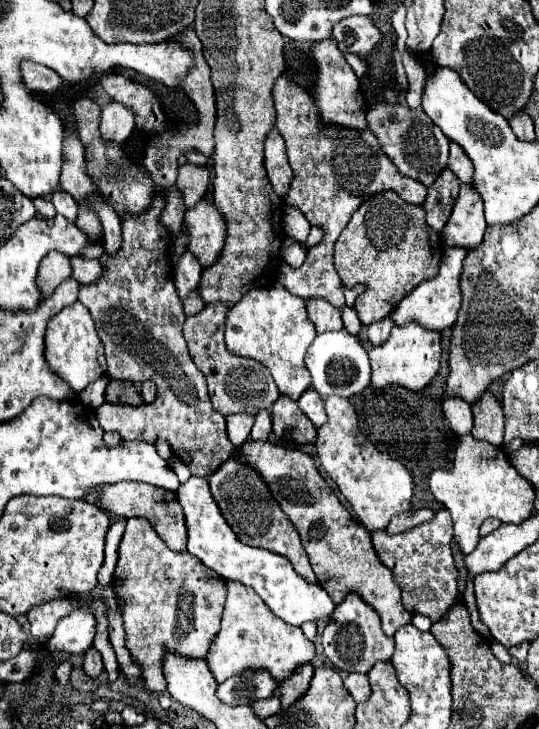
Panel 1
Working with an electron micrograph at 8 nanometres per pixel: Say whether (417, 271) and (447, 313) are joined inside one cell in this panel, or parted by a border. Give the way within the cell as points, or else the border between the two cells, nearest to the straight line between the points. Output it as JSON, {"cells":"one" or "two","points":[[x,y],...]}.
{"cells":"two","points":[[390,316],[396,305],[403,298],[410,296],[411,292],[414,292],[419,284],[432,280],[437,276],[446,247]]}

